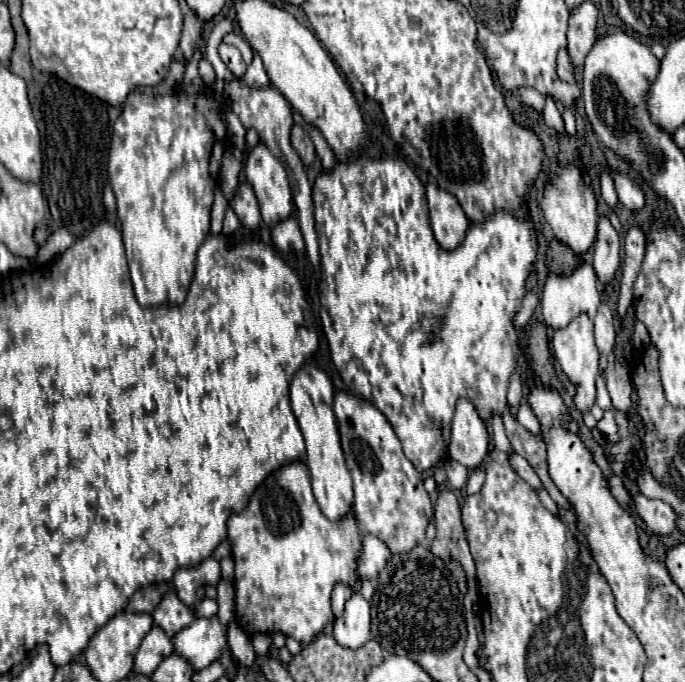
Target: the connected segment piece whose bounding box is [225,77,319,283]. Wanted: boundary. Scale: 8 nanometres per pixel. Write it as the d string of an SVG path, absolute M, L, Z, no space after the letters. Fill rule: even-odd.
M237 77L231 79L231 81L225 81L225 101L233 109L233 113L241 119L243 127L245 129L255 127L259 131L261 141L269 147L269 151L273 155L277 155L285 163L285 167L289 169L291 185L295 187L295 189L291 189L293 191L293 201L295 201L295 209L297 209L295 217L297 217L297 221L301 225L301 233L303 233L305 247L307 247L307 257L309 257L309 263L313 265L315 279L319 283L319 241L317 241L317 231L315 231L315 205L313 205L311 183L307 179L305 167L303 167L297 151L291 145L291 127L295 123L293 121L291 105L287 103L287 99L273 85L267 85L267 87L247 87L247 85L241 85L241 81Z

